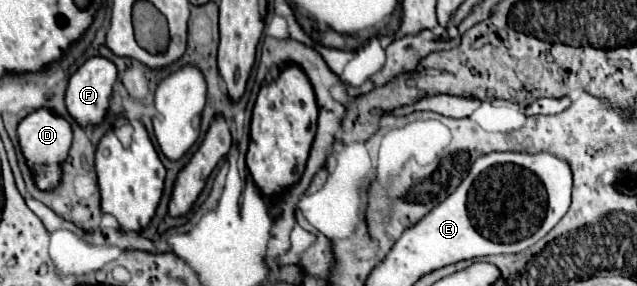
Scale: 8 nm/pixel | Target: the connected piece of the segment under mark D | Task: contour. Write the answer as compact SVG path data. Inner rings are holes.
M39 108L39 110L27 114L19 122L17 134L19 134L19 144L23 150L23 156L29 164L29 168L35 172L37 188L51 190L53 186L57 186L61 180L61 162L65 160L65 154L69 152L71 136L73 136L69 122L63 116L59 116L47 108Z

